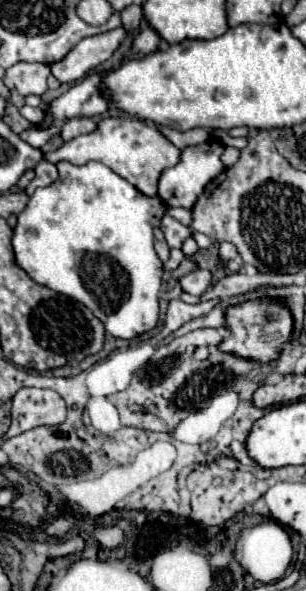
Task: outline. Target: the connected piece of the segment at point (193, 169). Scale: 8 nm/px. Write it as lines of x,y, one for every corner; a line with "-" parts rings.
210,138
208,142
192,146
192,148
184,148
180,162
174,168
168,168
162,172
160,184
158,184
158,196
168,206
182,206
182,208
190,210
194,206
194,202
198,200
198,196
204,192
206,184
224,170
224,164
220,162
222,152
224,152
224,146
216,138

